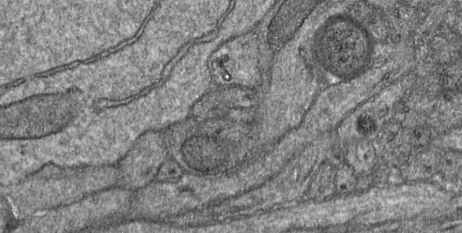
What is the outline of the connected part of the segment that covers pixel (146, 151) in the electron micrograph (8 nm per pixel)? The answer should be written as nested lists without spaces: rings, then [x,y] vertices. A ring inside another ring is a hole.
[[[151,130],[143,133],[117,164],[117,185],[133,191],[142,189],[155,180],[160,166],[168,158],[164,132]]]

